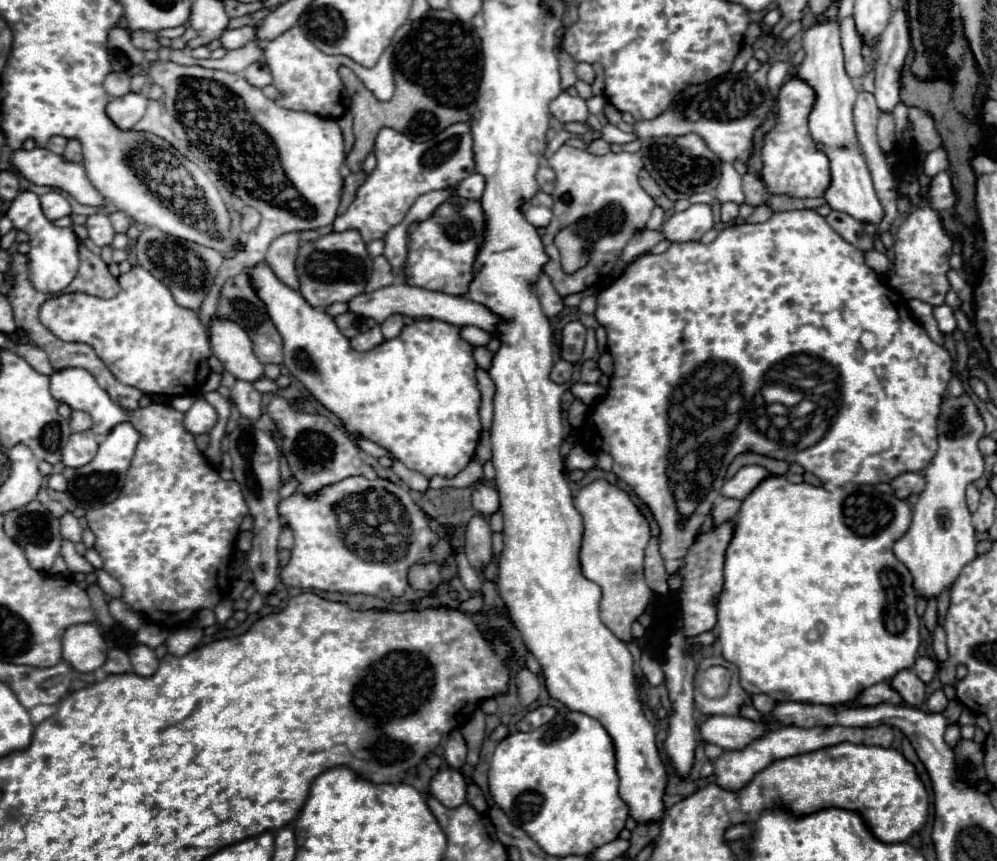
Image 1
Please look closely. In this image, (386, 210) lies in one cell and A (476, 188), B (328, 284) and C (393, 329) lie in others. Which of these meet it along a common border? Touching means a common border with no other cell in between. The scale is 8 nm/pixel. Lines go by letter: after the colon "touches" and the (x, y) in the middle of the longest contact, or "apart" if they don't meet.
A: touches (463, 179)
B: touches (349, 230)
C: apart

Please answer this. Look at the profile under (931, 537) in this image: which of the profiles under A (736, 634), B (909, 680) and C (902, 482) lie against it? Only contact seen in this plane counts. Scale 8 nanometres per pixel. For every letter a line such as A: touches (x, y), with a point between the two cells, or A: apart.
A: touches (899, 560)
B: apart
C: touches (925, 484)

